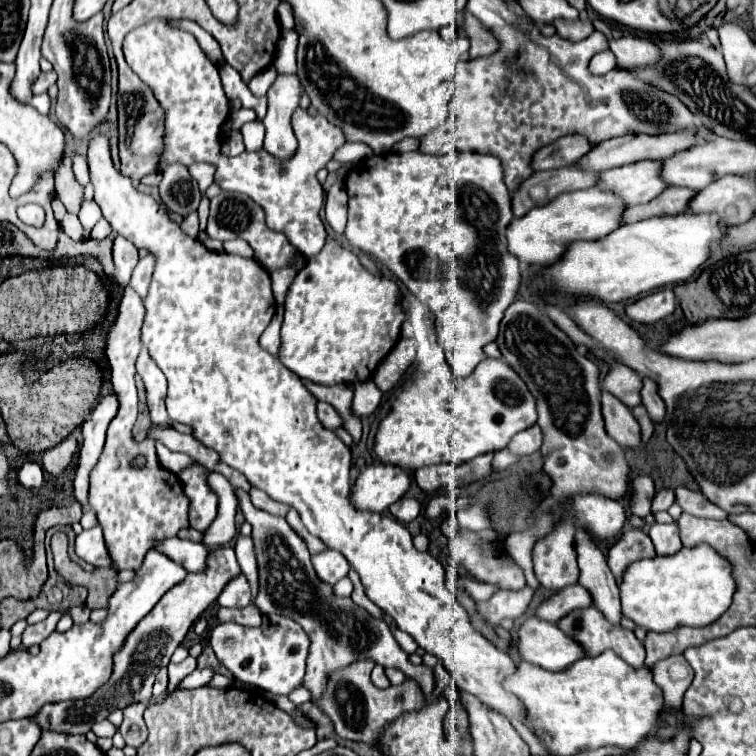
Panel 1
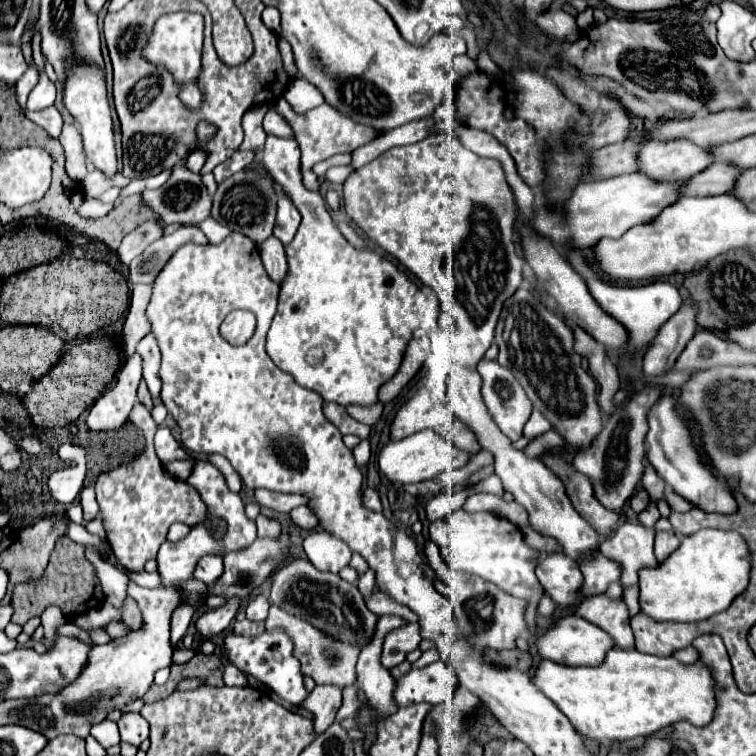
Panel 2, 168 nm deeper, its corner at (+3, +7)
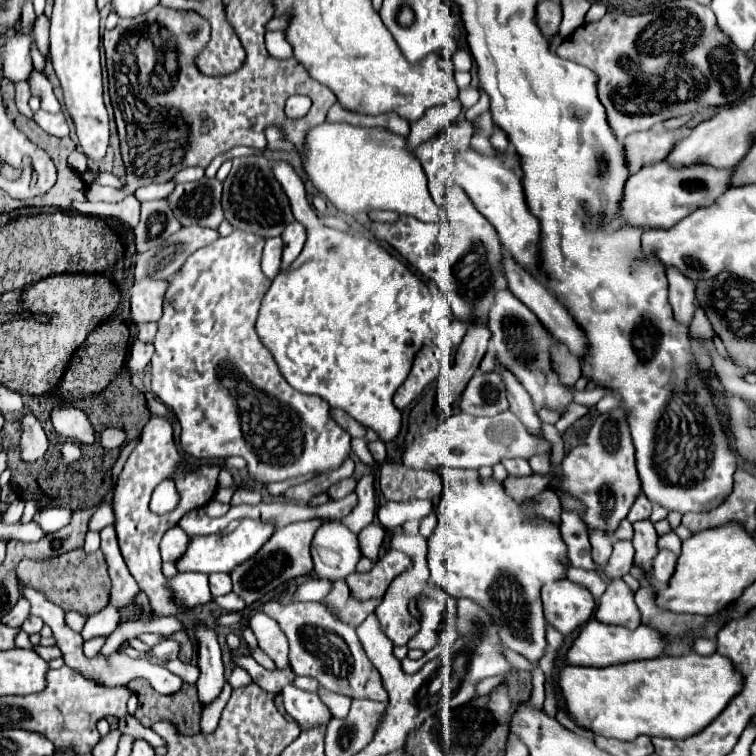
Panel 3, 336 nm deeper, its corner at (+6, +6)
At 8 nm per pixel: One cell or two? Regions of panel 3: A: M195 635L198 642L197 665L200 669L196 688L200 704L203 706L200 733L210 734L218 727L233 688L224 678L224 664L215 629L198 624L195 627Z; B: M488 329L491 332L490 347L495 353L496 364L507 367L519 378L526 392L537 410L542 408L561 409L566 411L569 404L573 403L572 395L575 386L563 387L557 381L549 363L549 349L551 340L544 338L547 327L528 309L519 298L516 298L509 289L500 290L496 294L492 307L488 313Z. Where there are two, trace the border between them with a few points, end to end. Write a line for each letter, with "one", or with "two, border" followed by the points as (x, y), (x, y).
A: two, border (226, 680), (217, 697), (203, 708)
B: one

